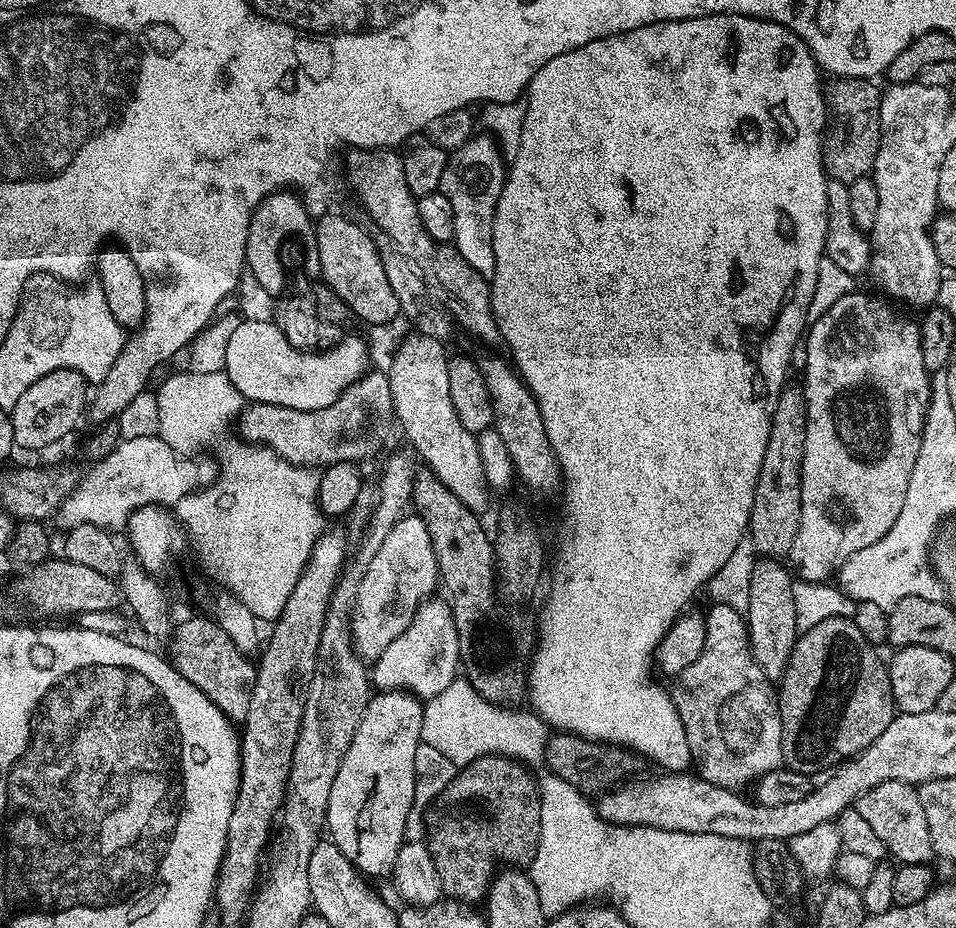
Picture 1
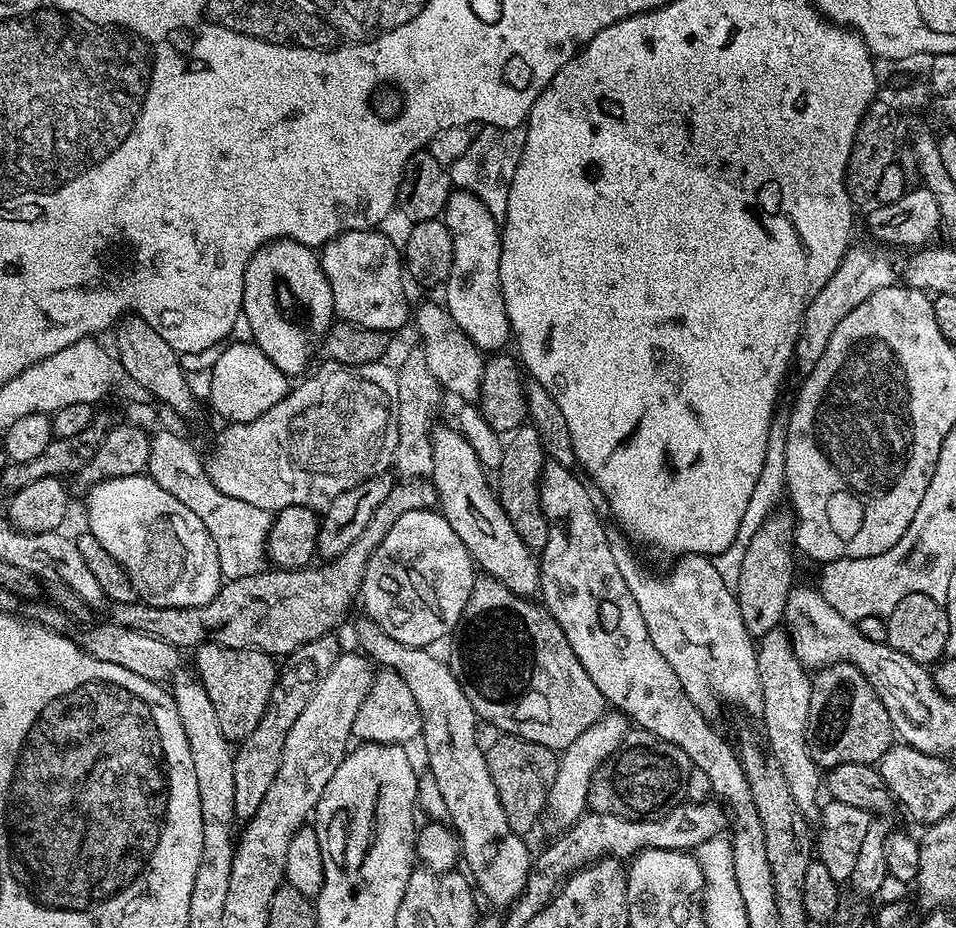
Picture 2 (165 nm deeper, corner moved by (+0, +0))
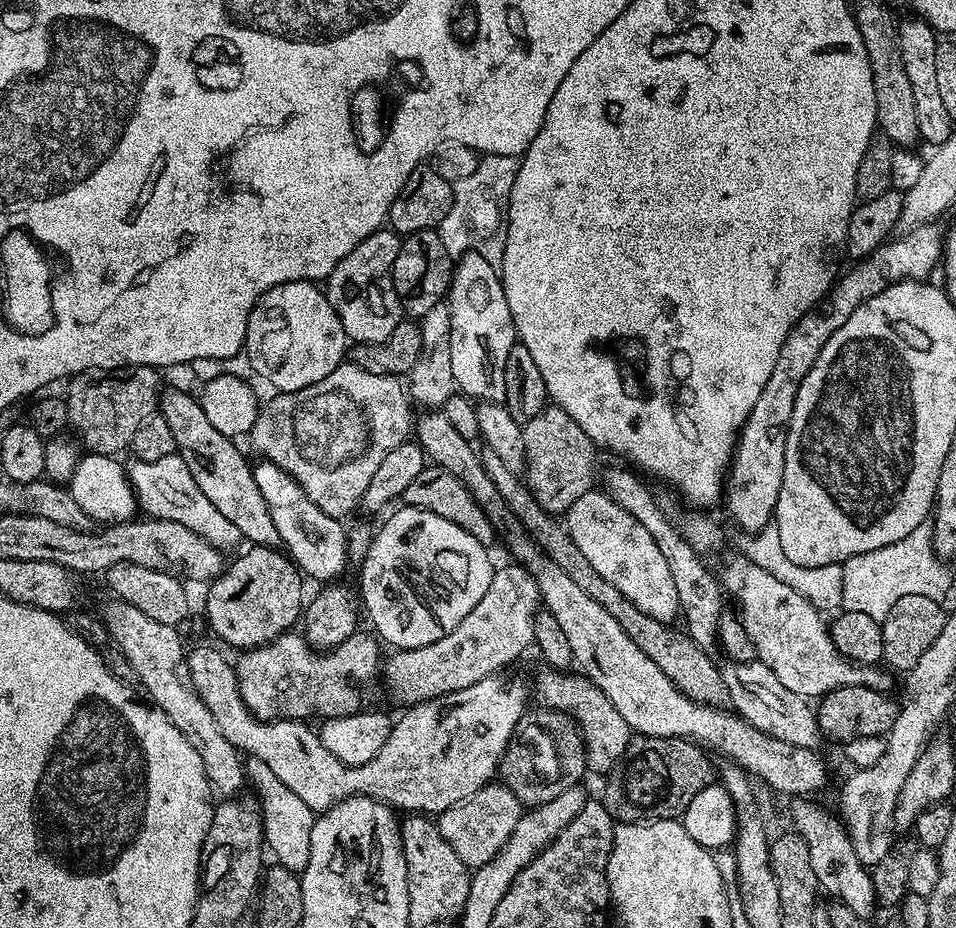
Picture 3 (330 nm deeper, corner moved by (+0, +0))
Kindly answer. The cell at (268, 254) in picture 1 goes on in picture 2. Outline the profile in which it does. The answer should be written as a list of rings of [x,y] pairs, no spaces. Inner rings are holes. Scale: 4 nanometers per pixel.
[[[271,240],[250,258],[242,290],[243,313],[250,322],[250,340],[261,348],[278,370],[292,378],[295,372],[305,371],[303,368],[312,356],[312,336],[280,309],[280,284],[285,284],[289,294],[304,307],[308,324],[317,334],[327,332],[334,323],[334,294],[330,294],[330,282],[326,282],[319,255],[302,242]]]

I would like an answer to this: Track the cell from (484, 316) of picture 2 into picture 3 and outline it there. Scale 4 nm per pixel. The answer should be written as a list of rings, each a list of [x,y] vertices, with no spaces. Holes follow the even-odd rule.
[[[477,252],[459,257],[452,269],[452,285],[448,288],[446,303],[450,306],[450,367],[454,369],[457,389],[476,402],[503,401],[506,358],[510,358],[510,350],[517,344],[518,337],[497,265],[486,262]]]

